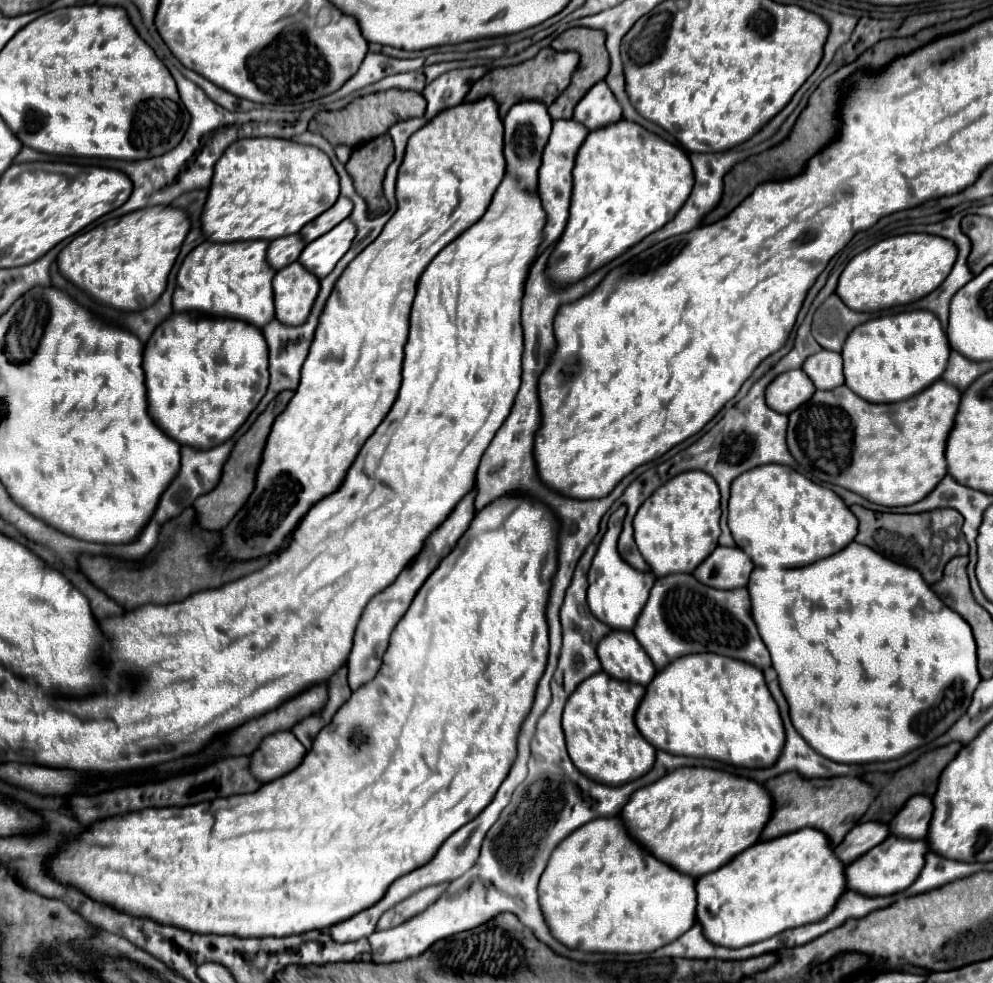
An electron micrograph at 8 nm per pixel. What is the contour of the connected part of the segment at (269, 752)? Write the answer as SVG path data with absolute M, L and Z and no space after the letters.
M274 732L264 736L262 744L250 756L250 774L258 782L270 782L294 770L306 754L306 748L290 732Z

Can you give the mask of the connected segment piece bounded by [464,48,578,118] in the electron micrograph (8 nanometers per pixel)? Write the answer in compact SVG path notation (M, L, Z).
M542 48L532 60L526 60L518 66L508 66L508 68L496 68L490 70L486 76L482 76L470 92L466 94L464 102L476 102L486 96L494 98L498 104L498 112L504 118L506 112L516 104L516 102L526 102L526 100L536 100L546 106L554 102L554 98L564 90L564 86L570 84L570 76L578 64L578 54L576 52L556 52L552 48Z

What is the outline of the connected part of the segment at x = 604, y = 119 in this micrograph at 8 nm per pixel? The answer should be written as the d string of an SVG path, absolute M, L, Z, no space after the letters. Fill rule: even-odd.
M606 82L590 88L590 92L578 102L574 110L574 120L584 124L590 132L622 120L622 108L618 106Z

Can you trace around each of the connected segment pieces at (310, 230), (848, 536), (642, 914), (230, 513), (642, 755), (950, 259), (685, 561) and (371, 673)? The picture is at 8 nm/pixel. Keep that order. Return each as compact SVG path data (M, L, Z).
M340 196L336 200L336 204L332 208L328 208L322 216L318 216L318 220L306 224L306 228L302 228L300 236L304 242L312 242L316 240L318 236L326 234L328 230L332 230L336 224L340 224L344 218L348 218L352 212L352 202L346 200L344 196Z
M766 464L744 472L730 486L728 528L754 566L796 568L832 556L850 544L858 532L858 520L836 492L814 484L794 468Z
M618 816L592 820L554 848L538 884L538 898L552 936L564 946L584 952L654 952L662 944L670 944L670 940L676 940L682 932L690 930L696 920L694 878L674 872L668 864L662 864L658 858L642 852L642 848L626 834Z
M294 390L280 392L280 394L268 404L268 408L258 416L258 420L250 426L250 430L248 430L244 436L240 436L240 440L236 442L236 446L234 446L234 450L232 450L232 454L230 454L230 460L224 464L224 472L222 472L220 484L218 484L212 492L196 498L194 508L196 508L198 516L202 518L200 522L204 524L204 528L208 528L208 530L218 530L218 528L224 528L226 524L230 524L232 518L238 514L238 510L246 504L248 496L254 492L256 472L258 472L258 466L260 466L260 462L262 462L262 452L264 452L264 446L266 446L266 438L268 438L268 434L270 434L272 422L274 422L276 416L286 408L286 404L290 402L292 394L294 394Z
M598 672L578 684L566 702L562 728L566 734L568 754L574 766L588 776L608 786L620 786L644 776L654 766L656 748L638 732L634 712L644 696L644 686L620 682L606 672Z
M900 234L886 238L854 256L840 274L836 294L856 312L876 312L910 304L936 290L952 272L958 248L952 240L934 234Z
M690 470L662 484L634 516L634 540L656 578L684 572L692 574L718 546L720 492L706 472Z
M474 488L458 502L454 512L450 512L450 516L434 532L430 532L422 552L414 558L414 562L408 568L402 570L402 576L398 576L398 580L394 580L394 584L390 588L386 588L386 592L378 592L378 596L374 596L370 600L370 604L366 604L362 616L360 616L360 622L358 622L358 628L354 634L354 646L352 646L352 652L348 658L348 682L350 682L352 690L370 682L376 676L376 672L382 664L382 656L388 648L392 628L398 624L402 614L408 610L412 598L416 596L416 592L420 590L424 580L434 572L434 568L440 564L440 560L446 554L450 554L450 550L456 546L458 538L466 532L472 518L474 518Z

